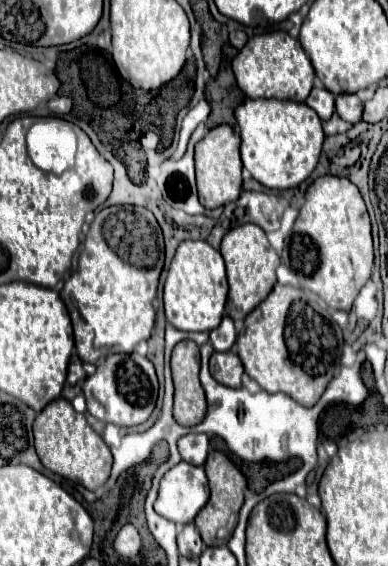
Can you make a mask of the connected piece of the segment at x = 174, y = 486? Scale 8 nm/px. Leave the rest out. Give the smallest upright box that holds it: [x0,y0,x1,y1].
[155,462,209,526]

